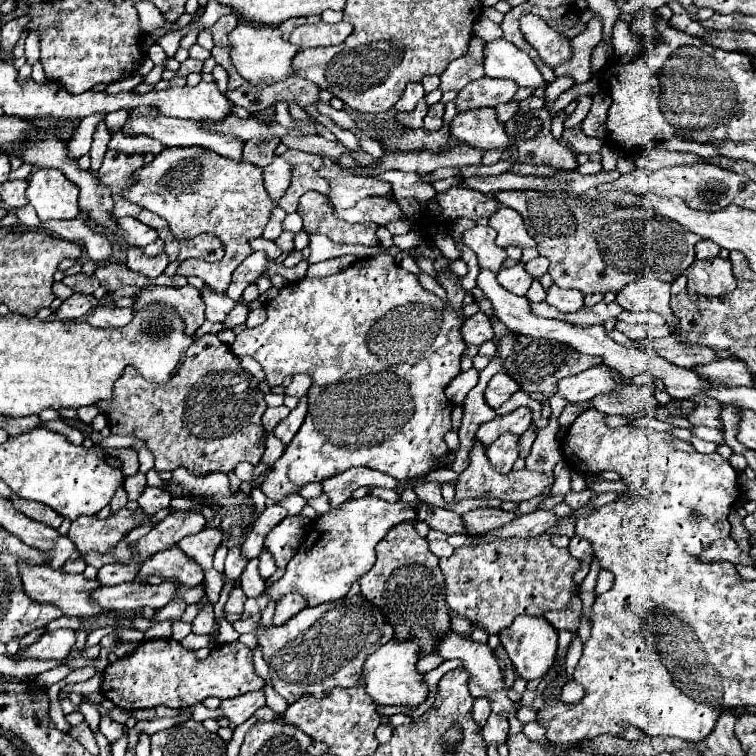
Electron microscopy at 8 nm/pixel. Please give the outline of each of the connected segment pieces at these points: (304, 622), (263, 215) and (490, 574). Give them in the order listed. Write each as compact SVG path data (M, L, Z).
M354 595L350 599L322 603L320 607L306 607L280 627L260 627L256 637L262 645L264 661L270 667L276 693L288 703L294 703L302 693L322 697L334 687L356 687L360 683L362 663L392 639L392 627L374 605L362 595Z
M166 147L162 153L158 153L154 157L152 163L136 169L136 173L132 173L132 183L124 189L124 199L160 215L168 227L170 233L178 239L192 239L200 233L212 233L214 237L220 237L222 245L224 245L224 257L220 261L210 263L201 259L188 259L181 263L176 274L184 277L200 277L206 285L210 285L216 291L226 291L232 271L252 253L248 239L252 237L260 237L264 227L270 221L270 213L274 207L284 207L286 213L294 213L298 207L298 199L302 193L306 191L318 191L324 197L328 197L328 183L324 179L318 177L318 173L310 167L310 165L298 165L292 167L292 187L288 189L288 193L284 193L284 197L280 197L280 201L272 201L272 197L268 197L268 191L264 187L264 169L250 165L250 163L236 163L230 161L226 157L220 157L214 151L208 151L204 147Z
M548 535L530 539L492 539L478 545L464 545L452 557L440 559L446 577L446 601L450 611L486 629L488 635L504 631L518 615L542 617L546 611L560 611L574 597L574 573L580 561L568 549L554 547Z

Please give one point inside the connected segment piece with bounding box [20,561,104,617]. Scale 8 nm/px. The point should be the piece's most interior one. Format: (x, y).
(69, 593)

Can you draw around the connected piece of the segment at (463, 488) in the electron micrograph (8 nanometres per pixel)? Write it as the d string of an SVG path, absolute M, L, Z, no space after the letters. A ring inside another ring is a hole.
M476 439L472 449L470 449L470 465L458 477L456 501L466 499L466 497L480 497L482 493L490 493L492 497L500 497L504 501L526 501L526 499L532 499L532 497L540 495L542 491L546 491L552 485L552 481L554 481L554 475L530 471L526 467L522 471L510 471L506 475L496 473L496 469L492 469L492 465L486 457L486 447L480 445L480 441Z

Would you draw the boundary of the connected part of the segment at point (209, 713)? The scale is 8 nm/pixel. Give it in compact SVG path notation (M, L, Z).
M198 703L192 707L179 709L179 715L182 715L185 710L191 711L191 719L197 722L203 722L206 719L221 719L224 718L223 711L218 708L216 710L210 710L206 708L202 703Z

